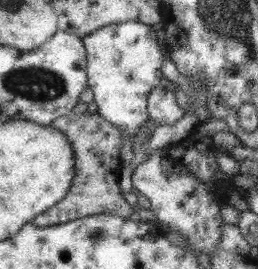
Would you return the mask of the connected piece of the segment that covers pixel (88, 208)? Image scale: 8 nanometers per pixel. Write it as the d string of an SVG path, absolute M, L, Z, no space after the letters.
M97 112L69 113L66 116L57 117L48 126L61 130L72 142L77 167L74 169L73 185L67 195L31 223L34 226L45 227L100 213L110 213L123 219L134 213L120 194L118 187L119 172L122 168L118 156L122 147L119 129L102 119Z

